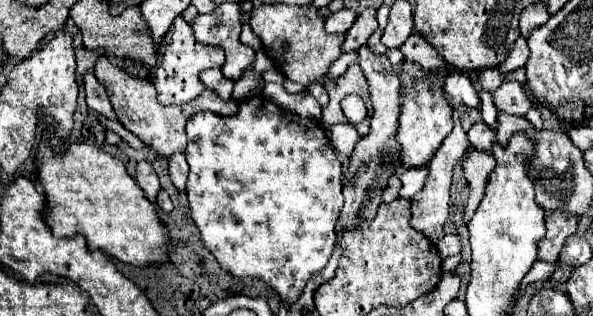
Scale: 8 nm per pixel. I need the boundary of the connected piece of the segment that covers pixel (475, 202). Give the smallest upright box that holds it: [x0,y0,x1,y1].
[462,149,496,223]

